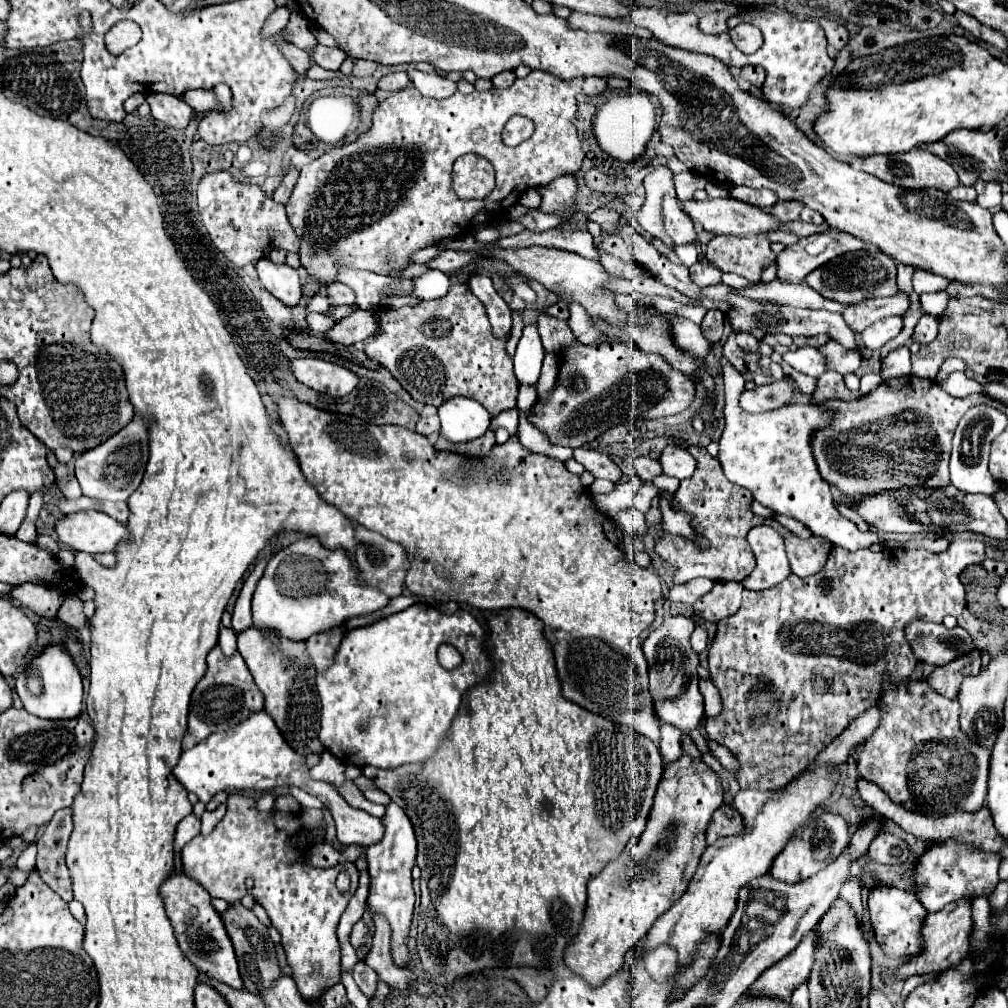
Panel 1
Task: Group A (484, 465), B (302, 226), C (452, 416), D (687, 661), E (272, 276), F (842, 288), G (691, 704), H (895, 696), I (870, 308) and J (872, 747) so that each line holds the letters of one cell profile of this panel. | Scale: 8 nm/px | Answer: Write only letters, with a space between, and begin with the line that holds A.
A
B
C
D G
E
F
H J
I

